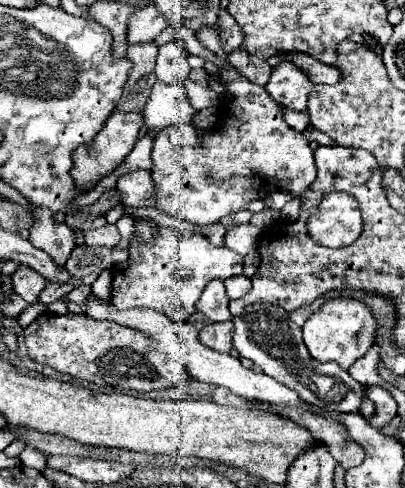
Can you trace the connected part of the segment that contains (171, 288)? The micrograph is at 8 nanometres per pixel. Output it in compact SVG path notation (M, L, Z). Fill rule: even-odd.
M158 226L154 228L152 240L142 240L134 236L128 246L128 260L114 268L114 296L112 304L120 310L146 306L154 308L176 322L188 322L196 312L196 302L208 282L220 278L232 278L242 274L242 256L228 250L212 246L206 236Z

